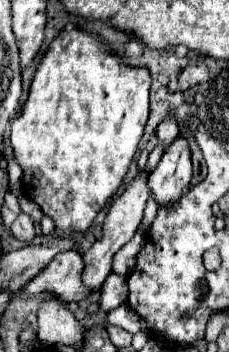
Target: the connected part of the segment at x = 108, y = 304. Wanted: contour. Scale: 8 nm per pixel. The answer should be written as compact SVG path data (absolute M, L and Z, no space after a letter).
M110 272L110 276L104 280L100 288L100 308L110 312L126 302L128 288L126 288L126 276L120 276L116 272Z

